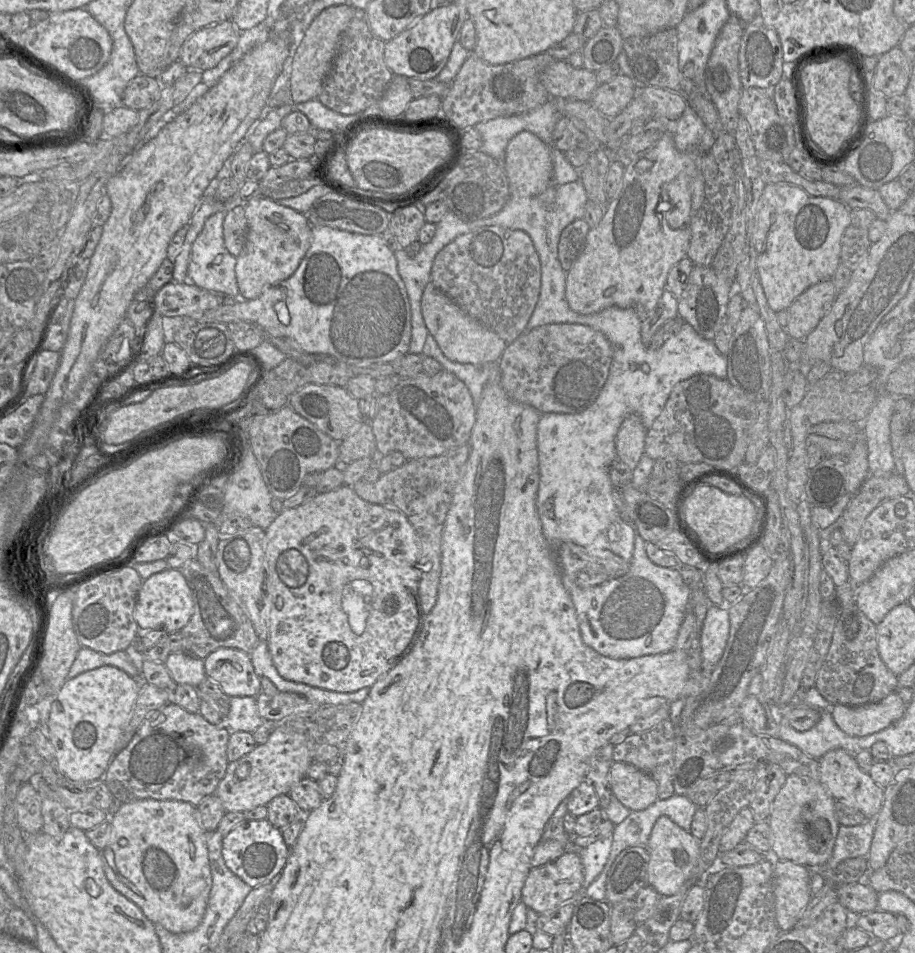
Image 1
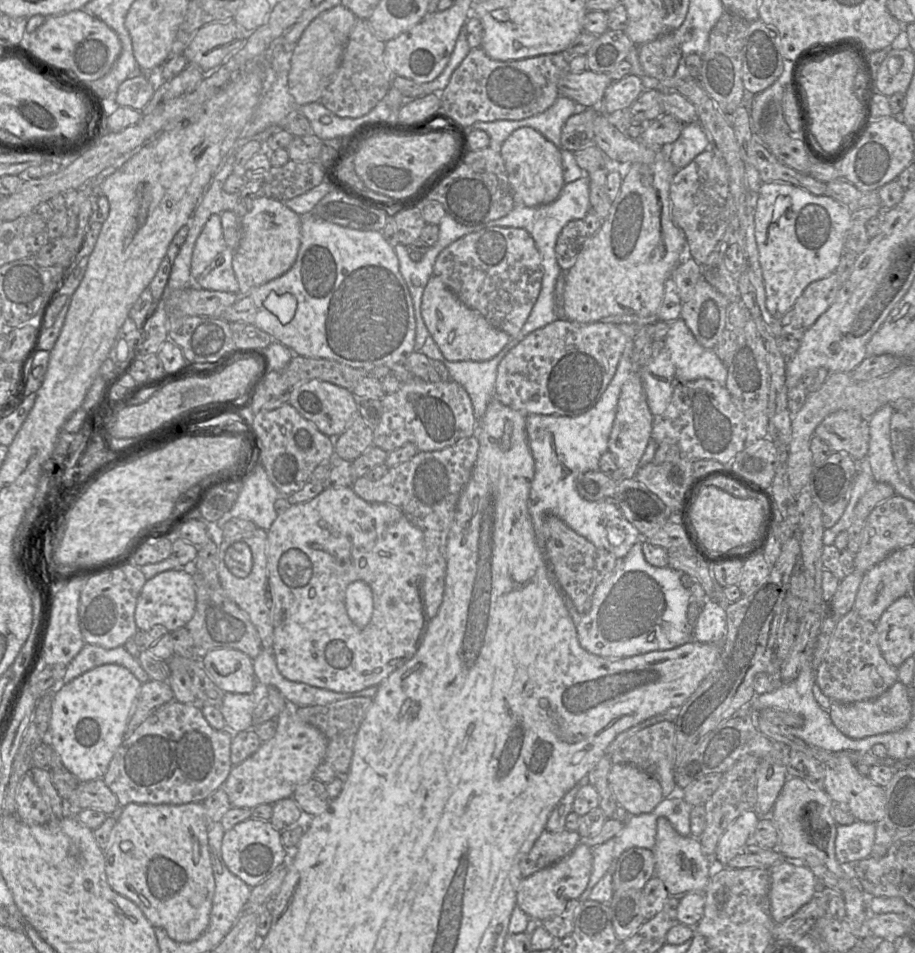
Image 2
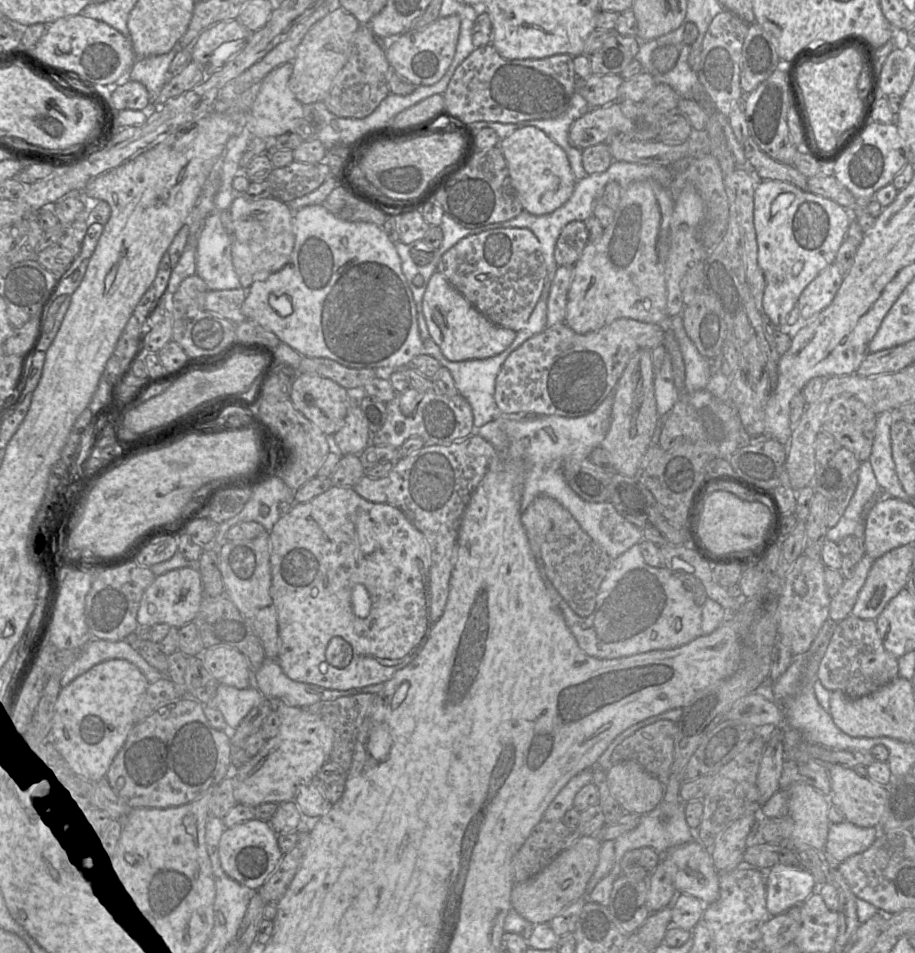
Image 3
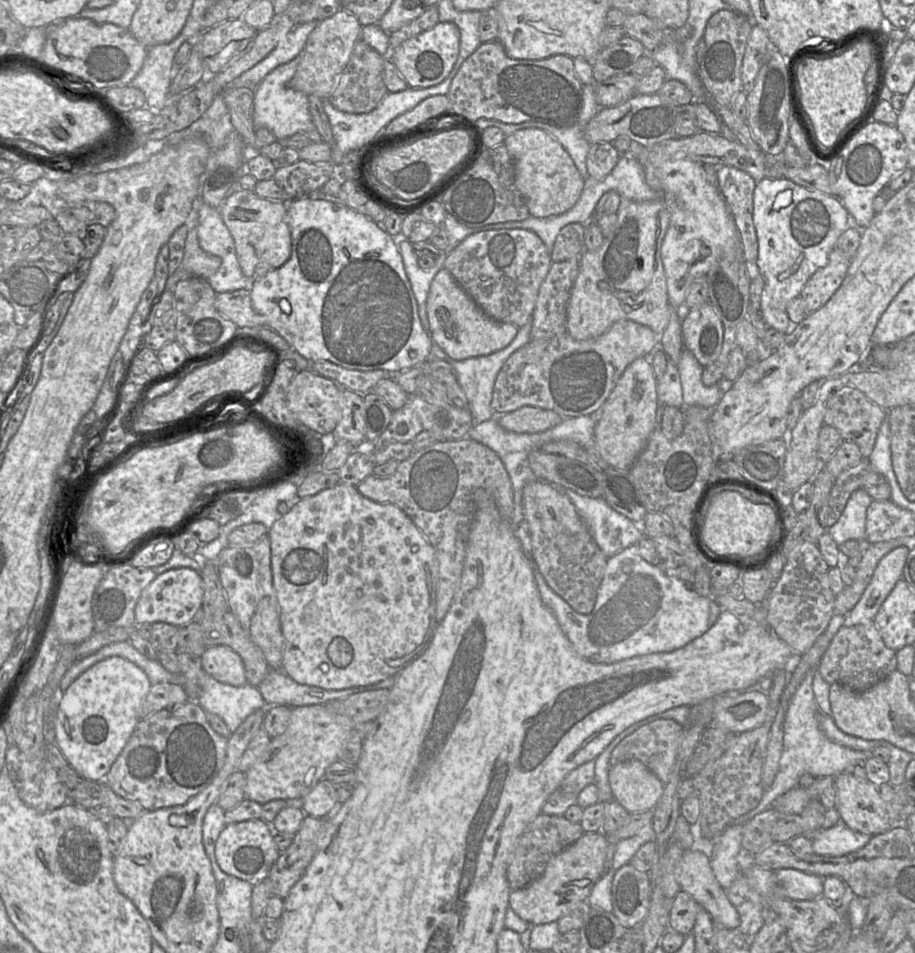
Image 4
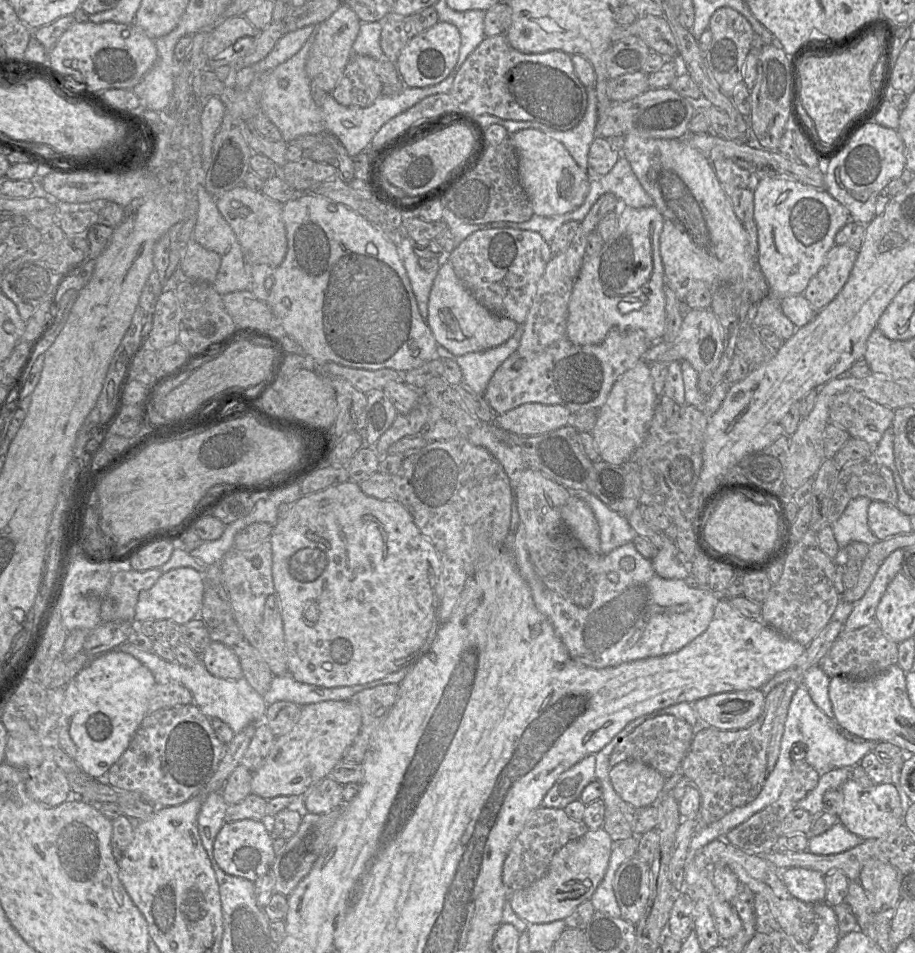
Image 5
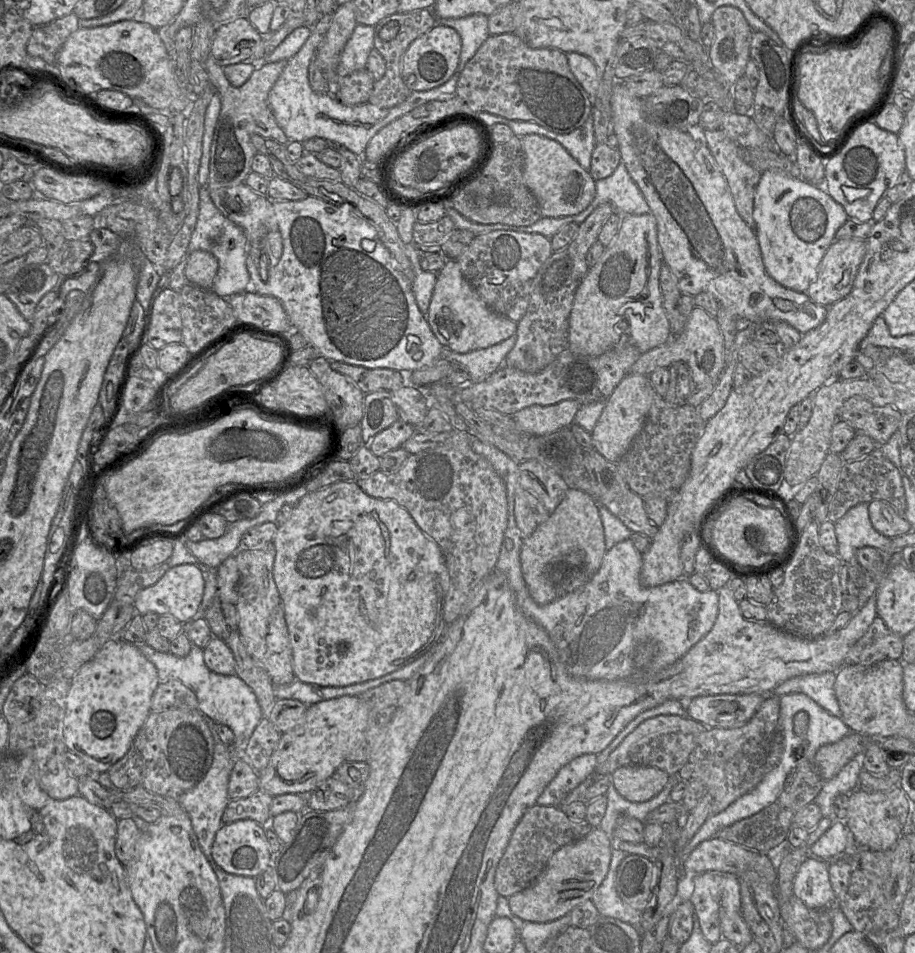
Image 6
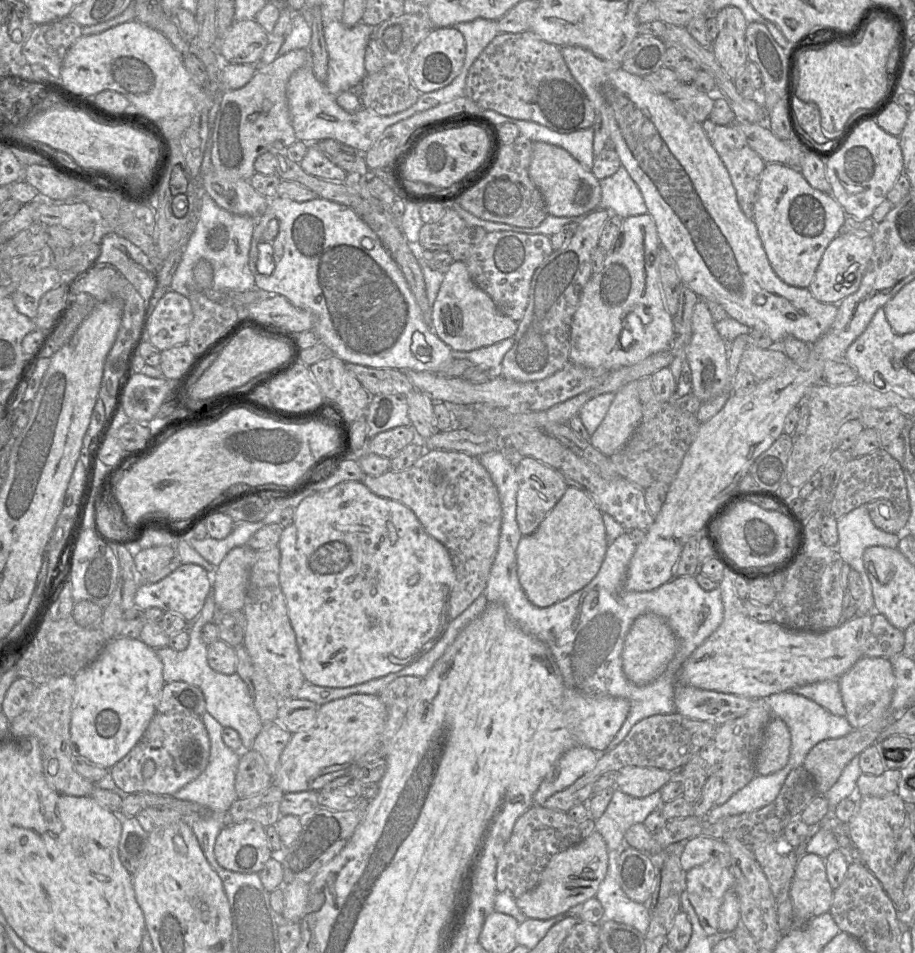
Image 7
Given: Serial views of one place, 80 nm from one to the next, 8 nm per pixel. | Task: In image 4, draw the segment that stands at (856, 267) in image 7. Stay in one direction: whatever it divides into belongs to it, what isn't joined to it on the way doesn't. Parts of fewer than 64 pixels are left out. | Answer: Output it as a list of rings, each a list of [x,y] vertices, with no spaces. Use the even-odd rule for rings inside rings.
[[[837,248],[831,251],[827,265],[810,277],[800,294],[807,313],[817,311],[830,300],[844,281],[850,262]]]

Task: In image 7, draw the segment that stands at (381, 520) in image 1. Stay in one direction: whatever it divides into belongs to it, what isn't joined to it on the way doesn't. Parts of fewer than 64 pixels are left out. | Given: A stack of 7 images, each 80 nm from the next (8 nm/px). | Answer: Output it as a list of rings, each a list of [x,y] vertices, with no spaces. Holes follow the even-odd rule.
[[[360,481],[336,483],[304,498],[295,509],[292,523],[283,528],[277,546],[280,550],[279,582],[296,635],[301,670],[307,682],[325,687],[349,687],[400,671],[430,651],[448,628],[450,599],[456,582],[448,550],[425,531],[410,508],[398,501],[377,496]]]

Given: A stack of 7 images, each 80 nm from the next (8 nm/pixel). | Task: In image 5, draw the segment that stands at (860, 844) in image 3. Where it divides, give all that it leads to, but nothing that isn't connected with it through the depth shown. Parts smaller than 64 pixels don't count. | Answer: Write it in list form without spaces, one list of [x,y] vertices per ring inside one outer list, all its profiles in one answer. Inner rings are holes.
[[[839,820],[829,830],[810,836],[807,851],[812,854],[829,855],[845,852],[864,840],[850,832]]]

